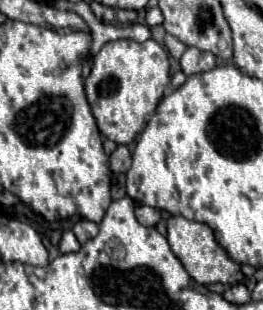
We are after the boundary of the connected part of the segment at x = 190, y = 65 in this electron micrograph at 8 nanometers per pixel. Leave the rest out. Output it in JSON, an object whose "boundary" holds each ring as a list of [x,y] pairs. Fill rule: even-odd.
{"boundary":[[[188,47],[184,51],[184,55],[180,57],[180,67],[182,67],[184,75],[210,71],[212,67],[216,67],[216,57],[212,53],[208,53],[208,51],[200,51],[196,47]]]}

